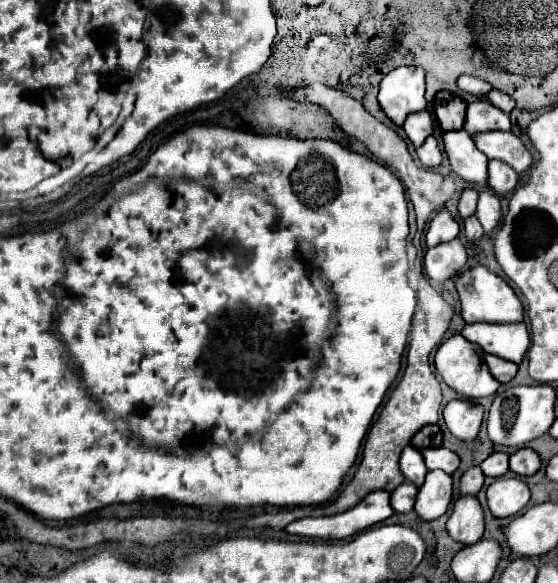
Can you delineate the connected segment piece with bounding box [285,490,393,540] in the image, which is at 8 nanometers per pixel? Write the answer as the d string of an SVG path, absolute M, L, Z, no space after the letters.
M377 490L373 494L367 494L357 506L353 506L341 514L321 516L321 518L301 518L301 520L291 522L285 530L289 534L307 536L307 538L343 540L373 524L387 520L393 514L389 496L391 494L385 490Z

